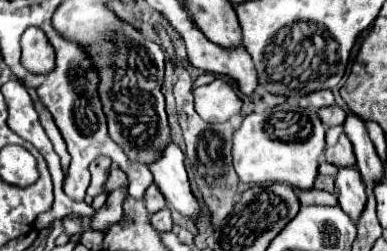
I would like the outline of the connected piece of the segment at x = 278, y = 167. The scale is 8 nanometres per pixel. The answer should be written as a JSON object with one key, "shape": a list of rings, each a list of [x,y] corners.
{"shape":[[[283,102],[275,108],[253,112],[243,118],[241,128],[233,134],[233,166],[239,182],[285,182],[301,190],[313,188],[319,156],[325,150],[325,126],[315,110]]]}

